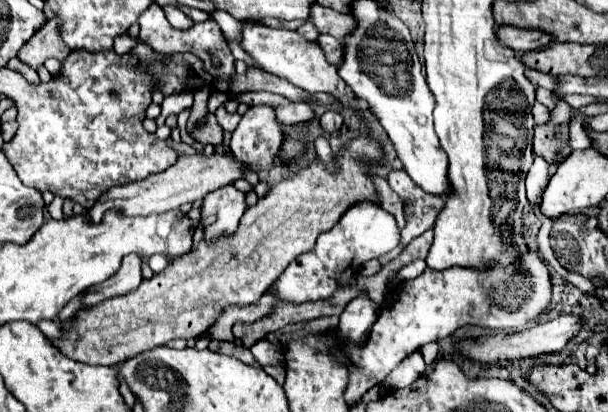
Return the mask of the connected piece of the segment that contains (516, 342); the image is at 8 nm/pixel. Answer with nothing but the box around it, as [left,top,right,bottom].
[459,315,583,363]

